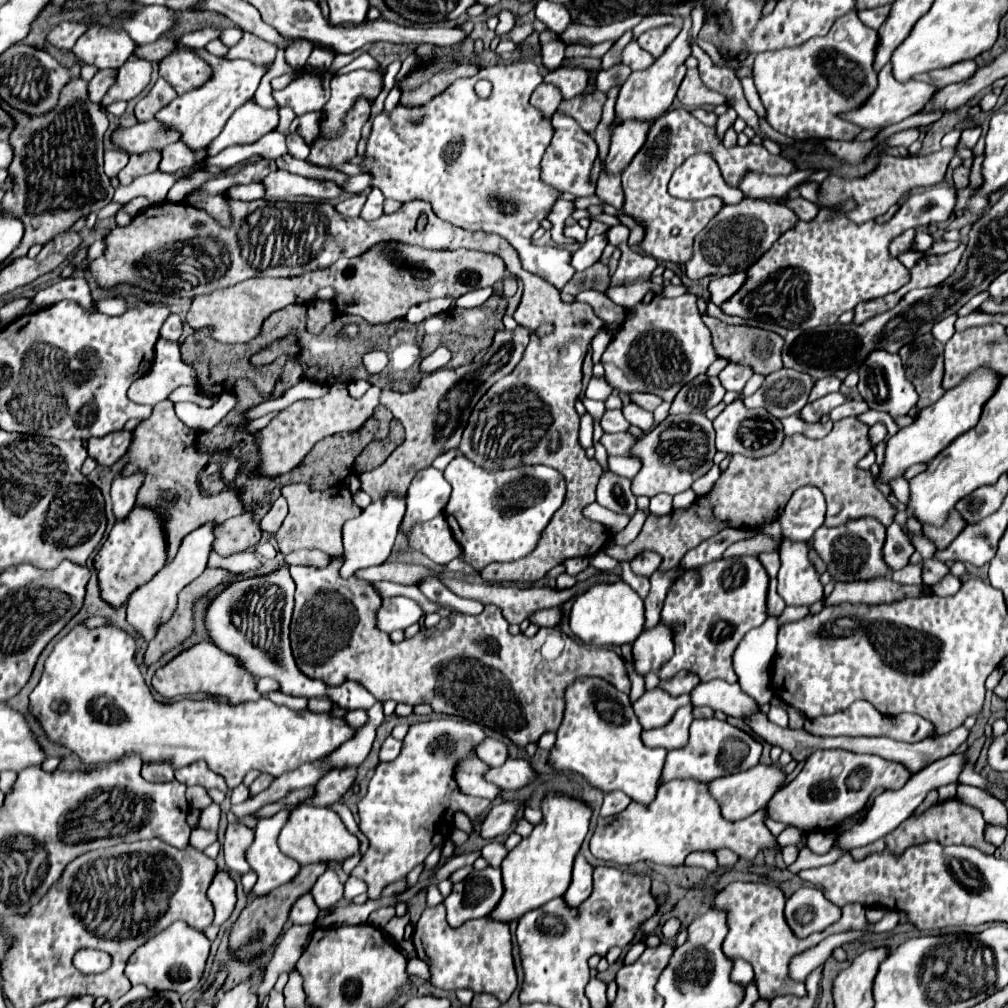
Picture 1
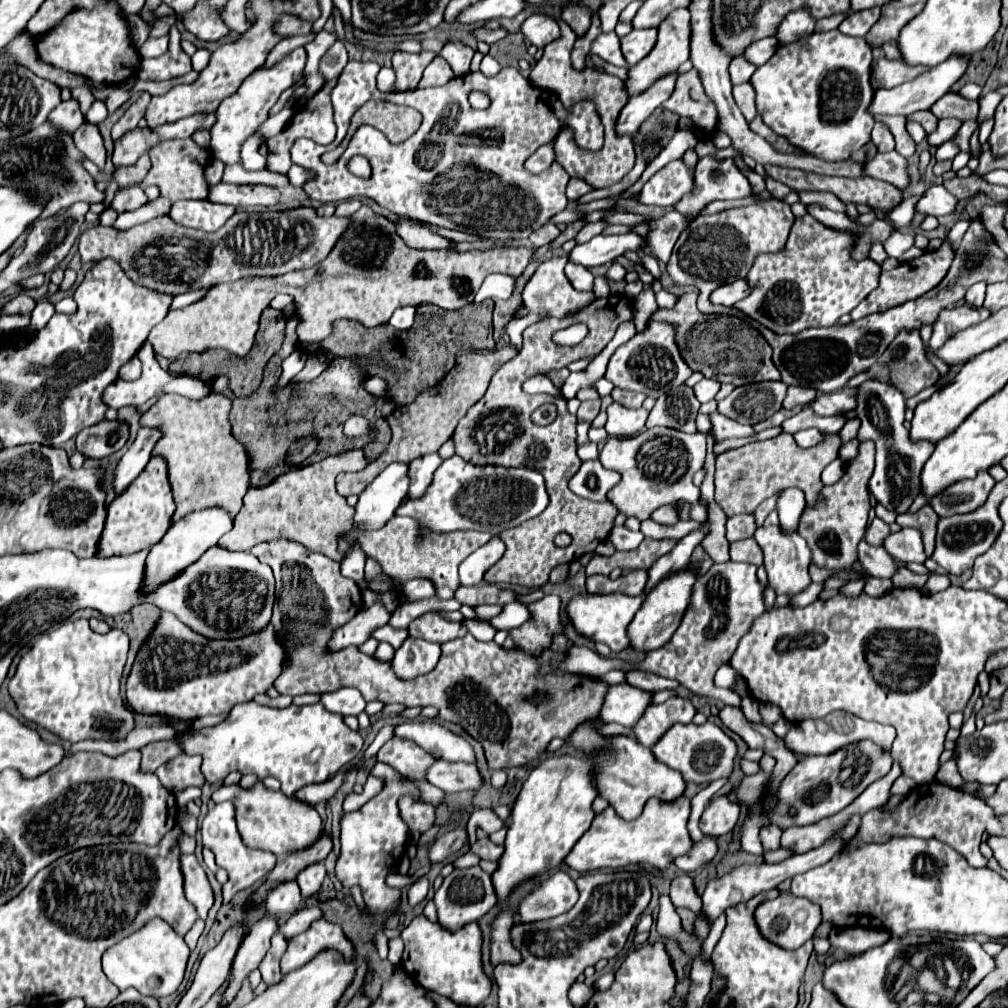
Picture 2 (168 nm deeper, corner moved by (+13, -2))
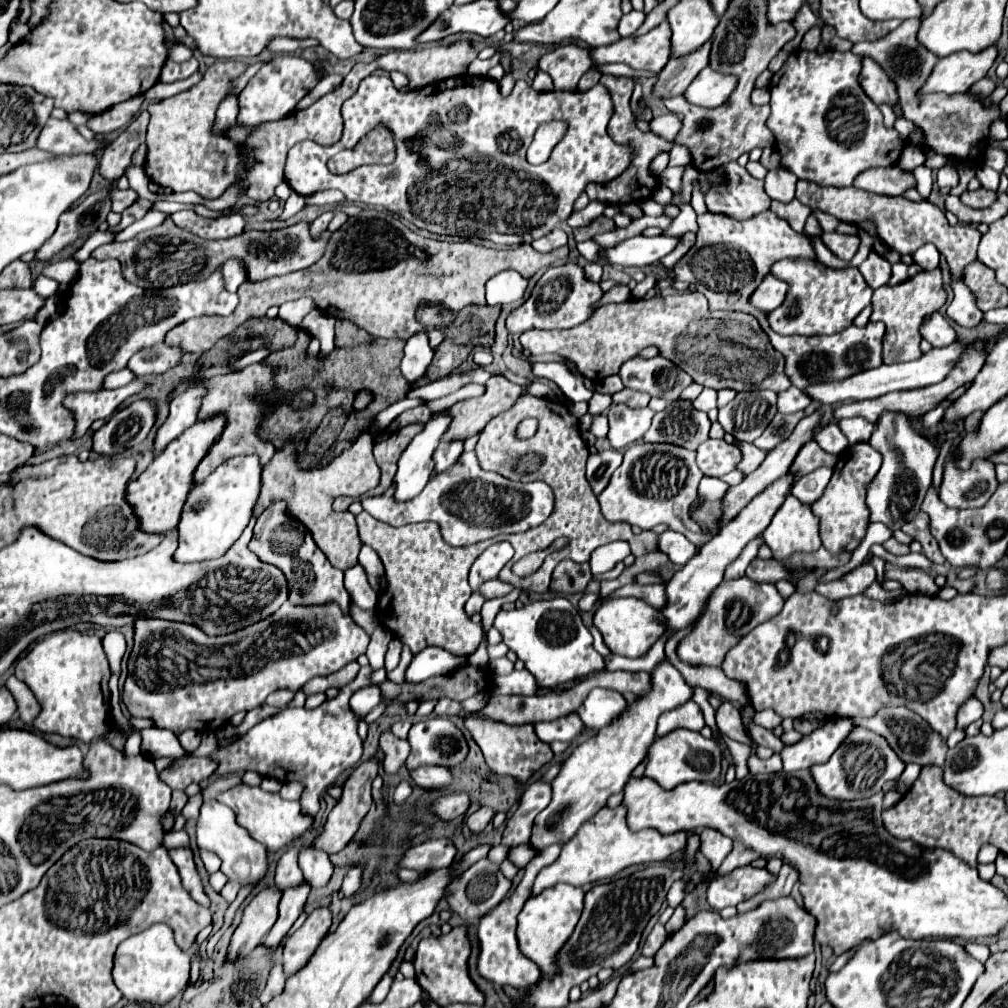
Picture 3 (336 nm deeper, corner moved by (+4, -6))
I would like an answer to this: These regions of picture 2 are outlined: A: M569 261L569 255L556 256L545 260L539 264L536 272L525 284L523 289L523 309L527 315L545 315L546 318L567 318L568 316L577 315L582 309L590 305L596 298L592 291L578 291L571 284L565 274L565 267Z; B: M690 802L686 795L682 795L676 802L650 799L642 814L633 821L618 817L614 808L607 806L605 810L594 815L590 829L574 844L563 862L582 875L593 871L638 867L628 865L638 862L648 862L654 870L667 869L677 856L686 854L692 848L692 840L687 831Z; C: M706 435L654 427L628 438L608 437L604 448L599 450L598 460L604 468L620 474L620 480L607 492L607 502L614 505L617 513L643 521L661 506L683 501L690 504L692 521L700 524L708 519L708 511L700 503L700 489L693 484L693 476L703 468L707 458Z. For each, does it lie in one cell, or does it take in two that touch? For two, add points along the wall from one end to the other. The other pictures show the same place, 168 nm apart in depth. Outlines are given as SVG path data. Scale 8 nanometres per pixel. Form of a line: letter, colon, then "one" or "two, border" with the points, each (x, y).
A: one
B: one
C: one

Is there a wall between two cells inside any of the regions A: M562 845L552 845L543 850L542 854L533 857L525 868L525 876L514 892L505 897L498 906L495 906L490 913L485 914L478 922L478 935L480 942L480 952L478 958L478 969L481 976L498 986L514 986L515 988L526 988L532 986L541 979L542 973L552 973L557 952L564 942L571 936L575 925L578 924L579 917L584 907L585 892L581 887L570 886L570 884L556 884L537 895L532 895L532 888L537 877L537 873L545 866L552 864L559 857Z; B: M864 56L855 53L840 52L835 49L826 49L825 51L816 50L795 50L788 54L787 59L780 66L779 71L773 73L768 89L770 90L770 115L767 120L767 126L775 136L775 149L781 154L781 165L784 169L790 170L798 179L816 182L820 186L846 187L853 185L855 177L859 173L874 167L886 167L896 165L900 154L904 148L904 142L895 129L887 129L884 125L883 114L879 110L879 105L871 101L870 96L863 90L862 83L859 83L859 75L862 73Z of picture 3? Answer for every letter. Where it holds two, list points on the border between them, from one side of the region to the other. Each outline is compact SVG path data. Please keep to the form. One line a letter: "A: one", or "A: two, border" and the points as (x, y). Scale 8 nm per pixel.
A: two, border (532, 896), (519, 910), (515, 931), (518, 947), (536, 964), (541, 973)
B: one

